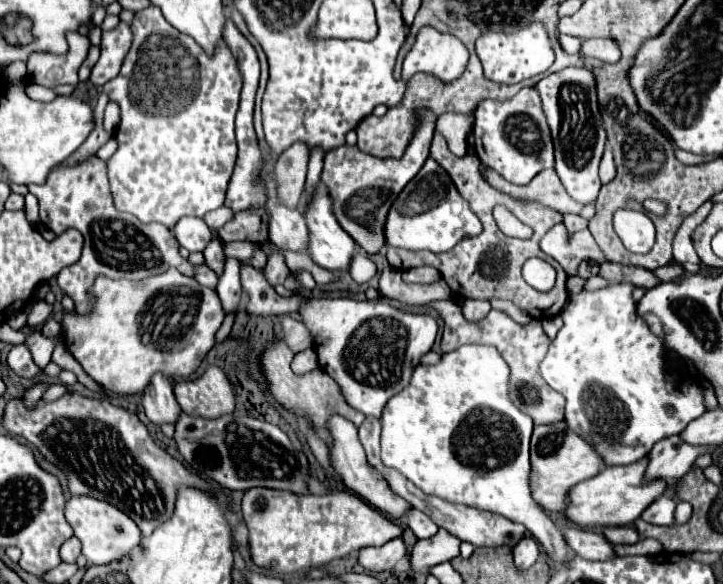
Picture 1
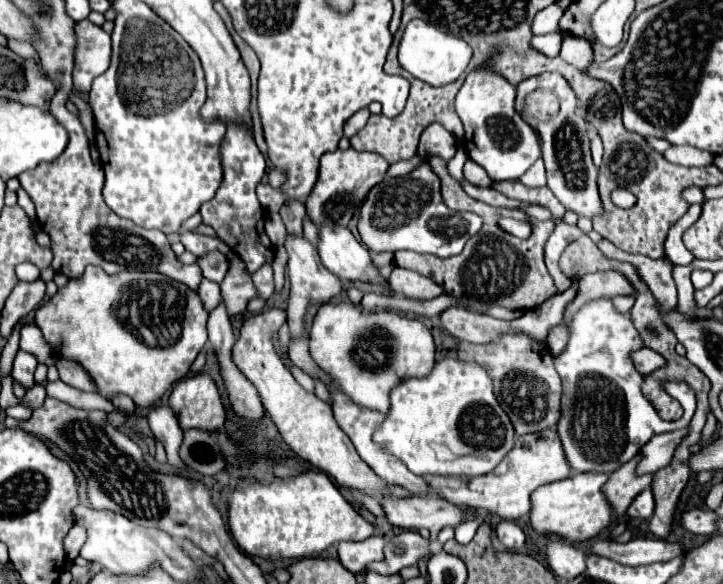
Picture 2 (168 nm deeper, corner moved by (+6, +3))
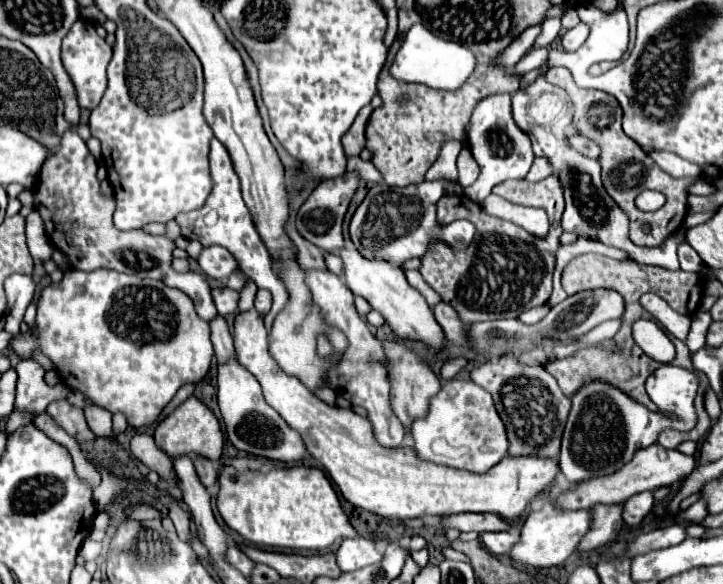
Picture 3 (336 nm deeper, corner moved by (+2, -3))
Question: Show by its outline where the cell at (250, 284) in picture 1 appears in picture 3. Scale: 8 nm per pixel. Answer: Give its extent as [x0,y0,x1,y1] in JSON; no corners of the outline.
[212,288,238,316]

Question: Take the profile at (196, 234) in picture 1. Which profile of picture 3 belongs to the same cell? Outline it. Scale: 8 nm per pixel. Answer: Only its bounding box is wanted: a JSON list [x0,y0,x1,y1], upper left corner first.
[198,246,238,280]

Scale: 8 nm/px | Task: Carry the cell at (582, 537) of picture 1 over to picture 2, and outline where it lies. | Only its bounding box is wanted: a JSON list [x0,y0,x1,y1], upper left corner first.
[590,538,684,566]

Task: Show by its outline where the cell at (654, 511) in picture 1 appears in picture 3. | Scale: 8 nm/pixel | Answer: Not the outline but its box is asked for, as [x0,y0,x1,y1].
[622,492,654,526]

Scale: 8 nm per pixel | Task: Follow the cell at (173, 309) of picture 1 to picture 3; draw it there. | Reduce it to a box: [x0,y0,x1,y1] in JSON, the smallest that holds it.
[12,270,214,428]

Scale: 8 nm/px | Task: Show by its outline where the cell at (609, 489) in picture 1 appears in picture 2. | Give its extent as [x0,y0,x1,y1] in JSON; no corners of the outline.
[530,472,614,542]

